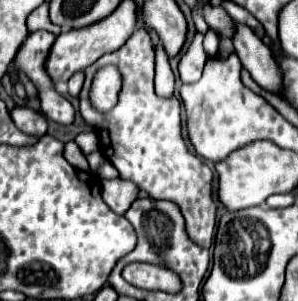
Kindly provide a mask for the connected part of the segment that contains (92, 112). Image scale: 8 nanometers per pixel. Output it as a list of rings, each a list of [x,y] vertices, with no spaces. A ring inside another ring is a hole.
[[[138,29],[122,45],[122,49],[100,57],[86,69],[86,83],[80,91],[80,109],[88,125],[98,129],[100,137],[110,141],[110,147],[102,147],[104,157],[118,169],[122,179],[134,181],[152,199],[170,199],[180,205],[186,219],[188,237],[200,247],[210,247],[216,231],[216,203],[212,201],[212,169],[202,163],[192,151],[188,151],[182,127],[180,127],[180,101],[176,97],[162,99],[154,93],[154,47],[157,33]],[[104,65],[116,65],[122,75],[122,89],[116,106],[107,113],[100,113],[90,103],[90,85],[98,69]]]

